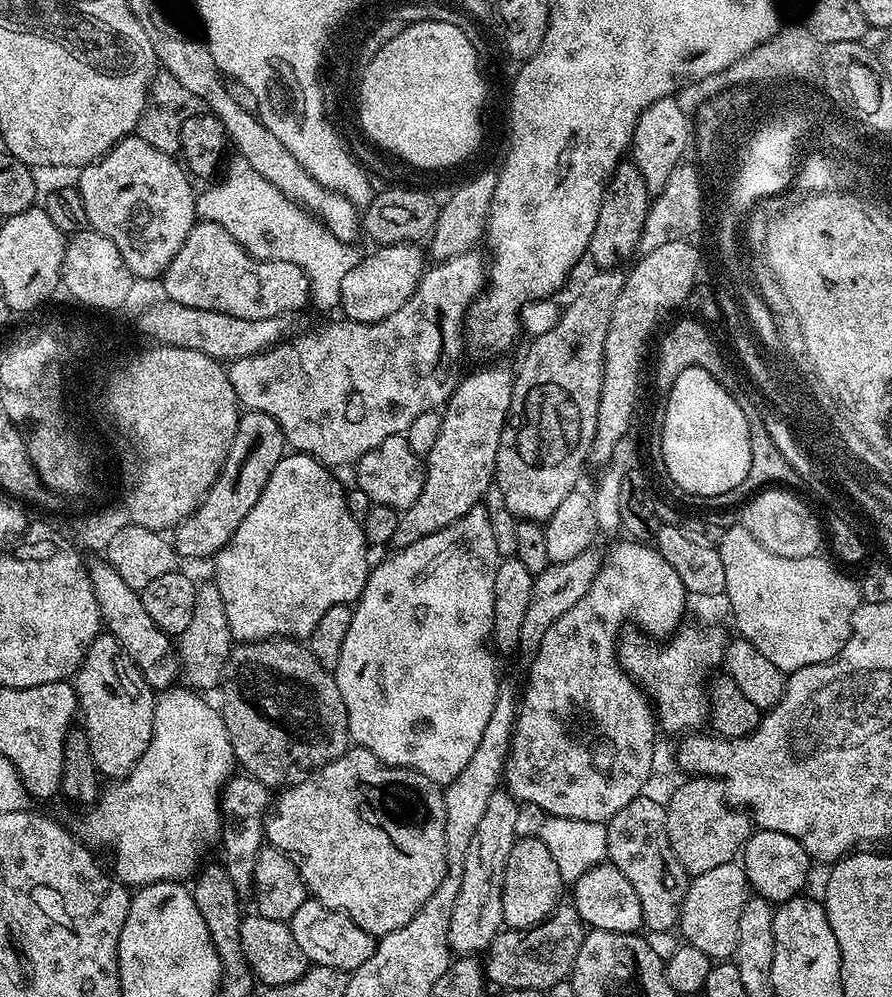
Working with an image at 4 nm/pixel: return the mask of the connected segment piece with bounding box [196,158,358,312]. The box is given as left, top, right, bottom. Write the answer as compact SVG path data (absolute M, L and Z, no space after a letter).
M232 158L232 161L229 159L227 161L228 164L228 173L225 174L224 180L217 179L215 182L217 184L212 184L208 189L203 193L202 191L197 195L196 198L196 215L199 217L201 221L217 224L218 226L222 226L229 232L233 238L243 246L251 256L256 257L258 260L281 260L282 262L286 262L287 264L293 264L294 266L298 266L301 271L304 272L304 276L308 279L308 291L310 293L310 300L313 305L317 304L318 307L321 308L322 311L328 312L333 308L333 310L339 309L340 307L340 291L342 290L342 278L346 276L347 271L349 271L354 265L356 265L358 259L358 253L352 249L353 245L351 243L345 242L343 240L339 240L338 238L334 238L334 234L329 228L325 228L323 224L320 223L319 219L315 215L309 214L305 209L301 208L299 204L292 203L291 200L288 199L284 193L279 192L271 184L270 182L266 182L266 178L262 178L258 173L255 172L244 160L239 158Z

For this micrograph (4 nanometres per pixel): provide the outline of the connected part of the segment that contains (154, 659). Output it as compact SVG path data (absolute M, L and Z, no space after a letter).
M107 562L91 565L88 568L88 577L92 579L94 598L98 602L100 618L107 635L113 636L122 646L122 650L130 654L130 658L152 689L167 690L173 687L178 680L178 660L174 655L173 637L167 636L161 628L154 626L154 618L146 614L146 606L142 606L139 591L126 586L124 579Z

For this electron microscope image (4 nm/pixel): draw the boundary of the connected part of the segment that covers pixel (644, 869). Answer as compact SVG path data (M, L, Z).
M641 794L630 802L630 806L622 806L612 820L607 821L606 846L607 859L634 886L634 894L638 894L638 902L642 902L642 918L644 928L648 932L671 932L679 925L680 907L688 889L690 874L678 862L678 854L670 846L670 838L666 838L666 810L661 801L651 800L648 794Z

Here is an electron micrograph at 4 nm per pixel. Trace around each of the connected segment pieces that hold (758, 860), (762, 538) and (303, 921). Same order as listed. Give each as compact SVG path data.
M761 828L753 831L751 838L744 843L742 867L749 889L769 904L779 906L805 891L804 883L807 882L808 871L814 864L798 838L790 838L790 834L782 834L778 830Z
M767 488L746 500L730 529L748 535L750 543L757 543L771 555L780 558L804 558L817 555L824 544L824 532L815 511L793 491L784 488Z
M309 898L294 910L290 927L294 934L294 942L302 946L302 954L313 965L318 967L328 966L334 970L346 973L355 972L370 954L374 954L377 937L372 936L366 930L362 930L350 917L339 910L325 908L319 900Z

